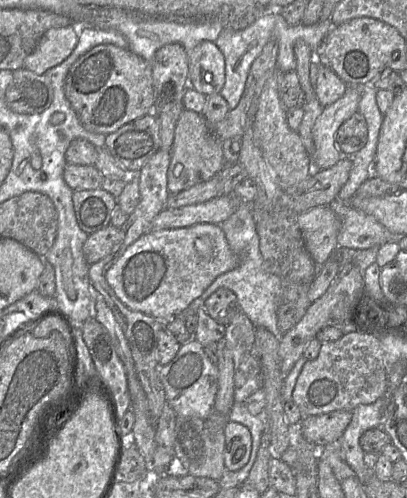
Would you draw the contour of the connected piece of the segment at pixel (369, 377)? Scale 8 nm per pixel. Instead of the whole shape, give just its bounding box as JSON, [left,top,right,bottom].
[292,332,387,416]

